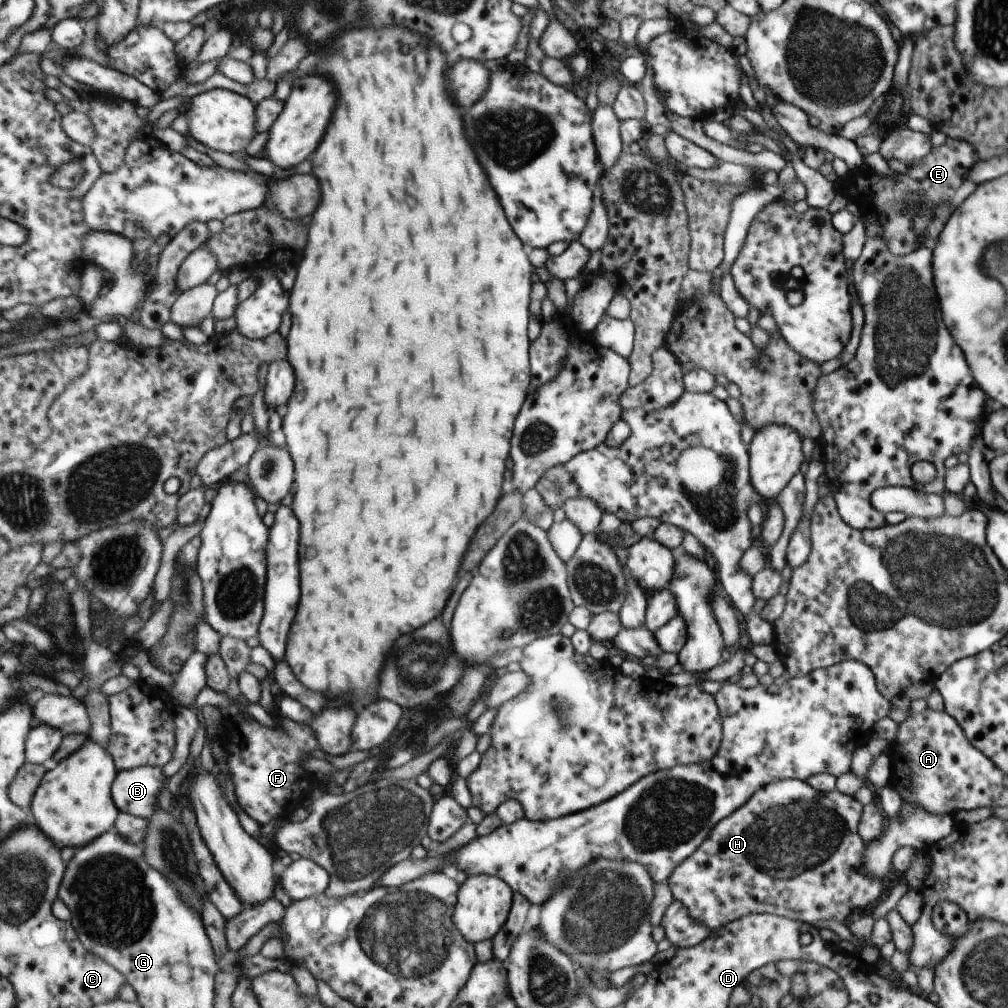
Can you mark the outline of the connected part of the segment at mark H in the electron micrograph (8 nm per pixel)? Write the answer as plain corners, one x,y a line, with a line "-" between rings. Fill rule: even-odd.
784,779
767,784
766,787
760,788
755,794
743,804
734,814
727,816
722,822
718,823
711,834
704,840
702,846
688,856
682,864
675,868
674,874
667,880
670,884
670,890
674,899
682,902
688,912
698,924
708,926
710,931
716,931
718,928
722,930
727,924
735,920
742,919
743,916
768,913
778,915
792,920
802,921
808,924
814,924
820,920
836,920
842,924
848,925
852,918
856,916
855,910
865,910
866,906
878,900
880,896
880,886
882,880
880,878
872,878
868,876
867,868
865,867
865,850
867,848
863,837
856,834
856,826
858,822
862,822
862,804
856,798
850,798
847,794
839,790
828,792
820,792
818,789
812,788
807,781
798,779

